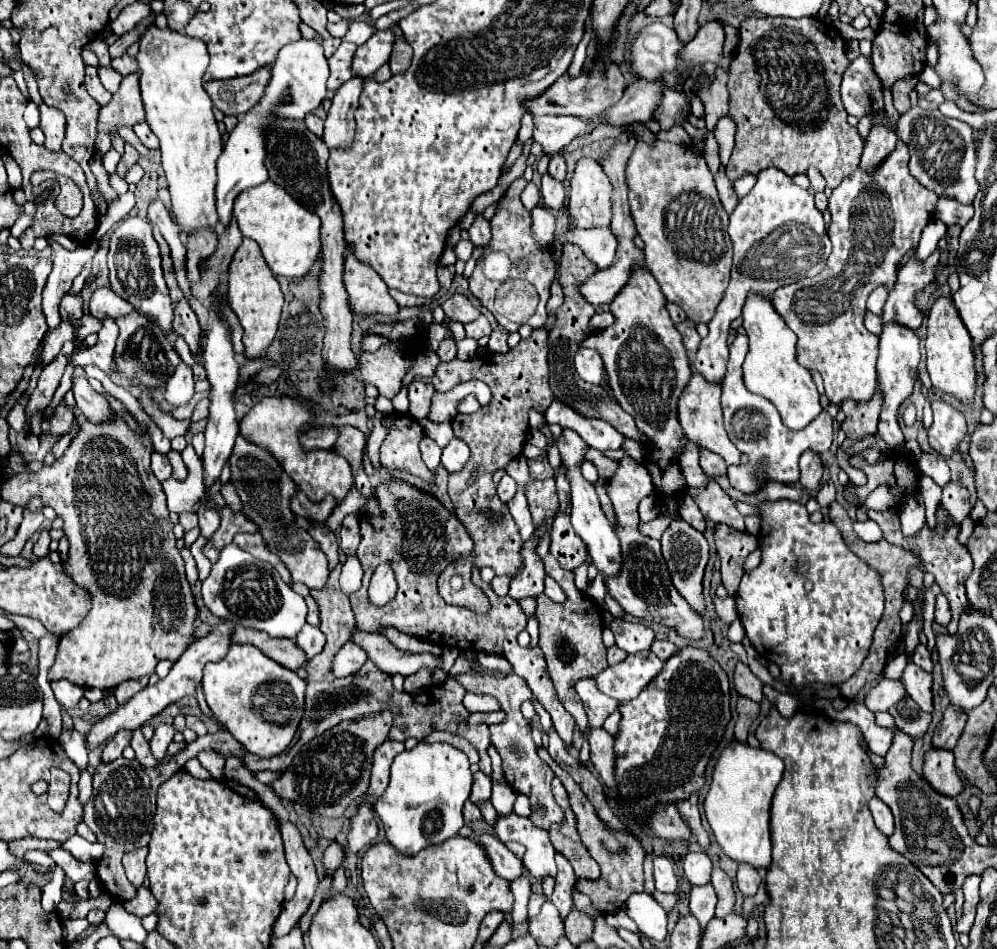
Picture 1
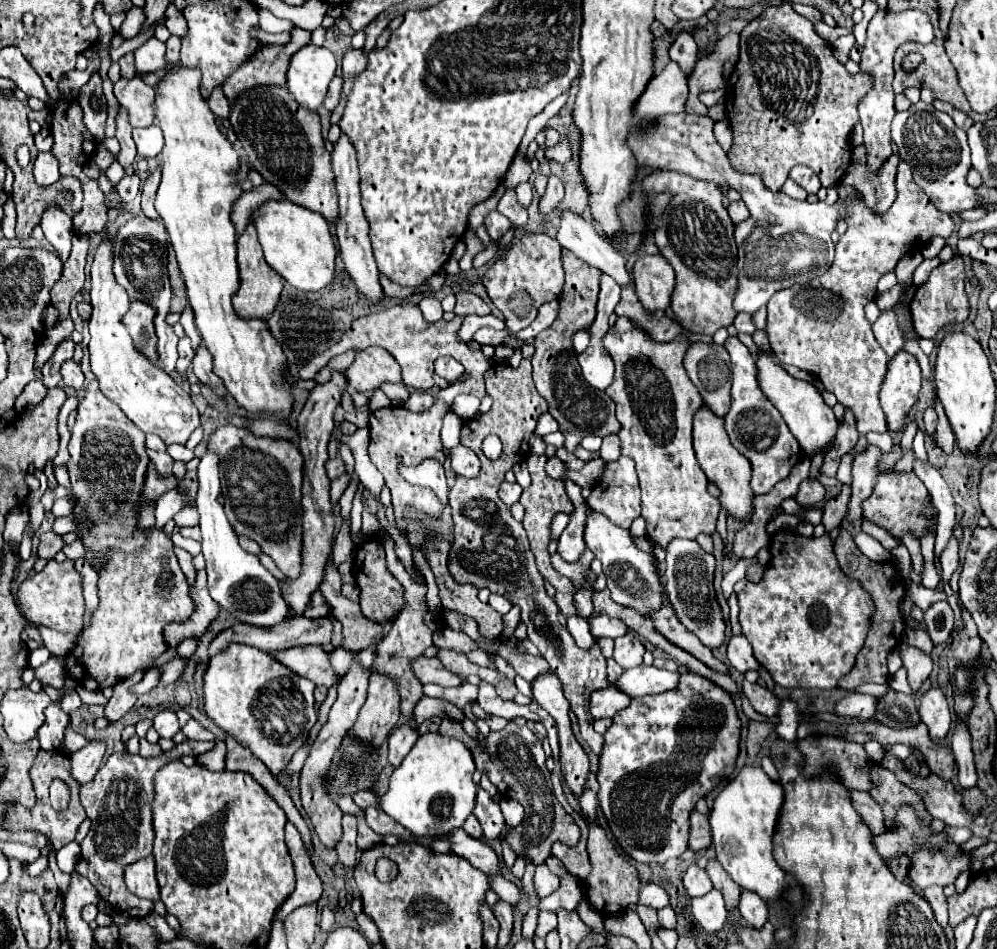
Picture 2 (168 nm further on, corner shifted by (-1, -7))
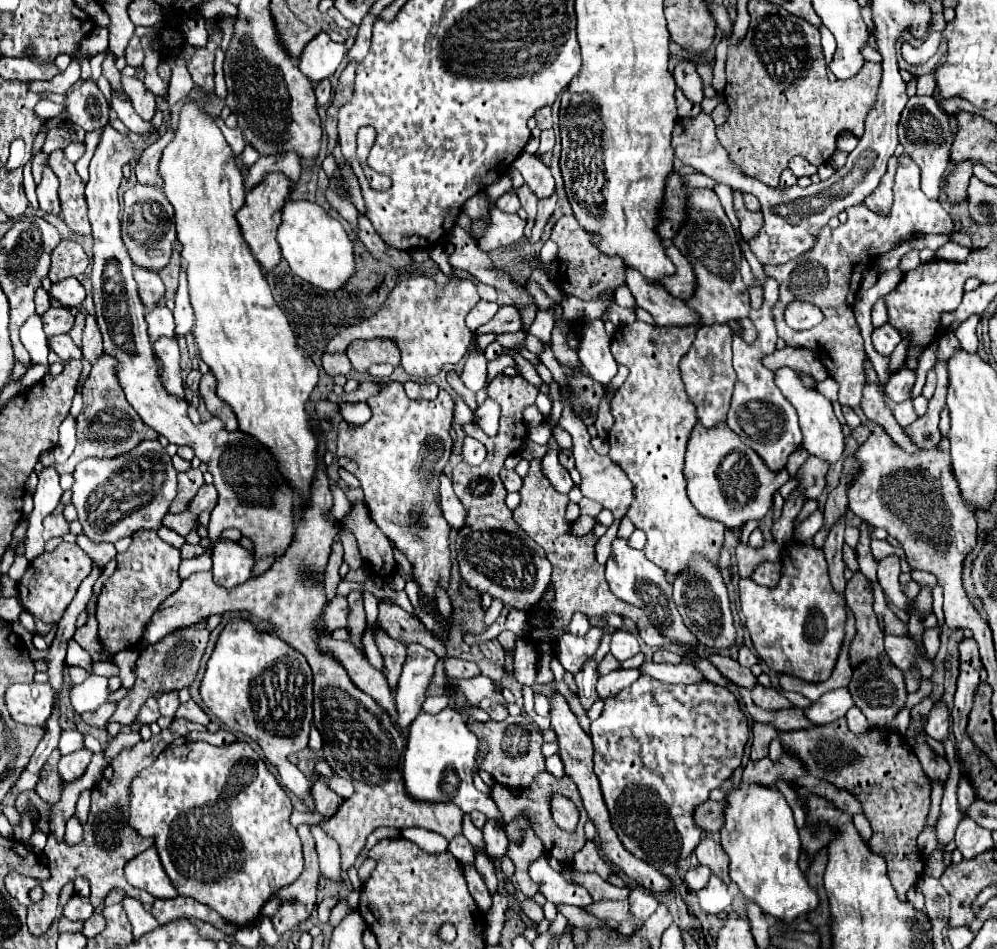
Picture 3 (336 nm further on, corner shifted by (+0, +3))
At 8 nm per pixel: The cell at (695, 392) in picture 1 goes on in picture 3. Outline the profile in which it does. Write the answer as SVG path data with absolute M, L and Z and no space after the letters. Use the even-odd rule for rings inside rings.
M696 423L686 449L684 477L688 481L688 497L692 505L708 519L720 521L728 529L748 521L760 521L772 505L772 495L790 479L786 471L770 471L764 461L746 447L726 423L706 429Z

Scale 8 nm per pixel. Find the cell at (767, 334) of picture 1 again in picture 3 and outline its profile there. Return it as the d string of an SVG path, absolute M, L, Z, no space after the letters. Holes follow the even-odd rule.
M782 367L776 371L776 387L782 391L782 395L794 405L794 409L798 411L798 417L800 417L800 431L802 431L802 447L810 453L810 455L816 455L820 459L826 459L830 463L836 463L842 453L844 453L844 435L842 435L842 427L834 415L834 409L832 409L832 403L822 395L818 393L814 387L808 387L804 385L802 377L788 369L788 367Z

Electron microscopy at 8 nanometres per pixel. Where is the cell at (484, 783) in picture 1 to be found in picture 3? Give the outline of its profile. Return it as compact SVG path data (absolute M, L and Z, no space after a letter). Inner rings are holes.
M486 821L484 825L484 839L486 839L486 851L490 857L504 857L506 855L506 845L508 845L508 839L506 839L506 831L502 827L502 823L498 821Z

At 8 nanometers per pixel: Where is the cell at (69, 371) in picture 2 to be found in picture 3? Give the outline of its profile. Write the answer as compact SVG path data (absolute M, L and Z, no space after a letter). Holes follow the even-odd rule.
M56 335L52 341L50 341L50 349L66 363L70 359L80 359L82 357L82 351L74 345L74 341L70 339L70 335Z

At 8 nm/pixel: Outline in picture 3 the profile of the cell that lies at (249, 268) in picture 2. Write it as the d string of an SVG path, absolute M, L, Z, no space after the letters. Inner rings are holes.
M270 173L258 187L254 187L246 195L244 207L236 213L236 219L238 219L240 229L242 229L242 237L246 239L252 255L256 257L256 261L260 263L260 267L264 271L272 271L282 261L280 247L276 243L276 231L278 231L278 225L280 225L282 205L286 203L290 193L292 193L290 181L282 173Z

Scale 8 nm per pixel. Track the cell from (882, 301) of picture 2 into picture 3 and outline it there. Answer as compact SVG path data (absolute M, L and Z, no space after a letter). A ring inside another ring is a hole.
M878 299L876 305L872 307L872 323L874 323L874 327L878 327L878 325L886 323L886 319L888 319L886 303L884 303L884 299Z

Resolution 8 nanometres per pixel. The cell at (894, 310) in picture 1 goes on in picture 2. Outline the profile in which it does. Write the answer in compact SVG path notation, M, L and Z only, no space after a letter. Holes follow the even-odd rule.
M883 311L879 315L879 319L873 323L873 333L879 341L879 345L885 349L887 357L893 359L905 345L903 333L897 327L897 319L895 319L895 311Z

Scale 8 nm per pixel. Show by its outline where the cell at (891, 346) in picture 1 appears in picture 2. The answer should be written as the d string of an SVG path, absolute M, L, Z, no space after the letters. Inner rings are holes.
M907 351L895 355L889 361L889 371L881 387L881 407L887 417L887 427L891 431L901 431L907 413L917 403L917 393L921 389L921 369Z

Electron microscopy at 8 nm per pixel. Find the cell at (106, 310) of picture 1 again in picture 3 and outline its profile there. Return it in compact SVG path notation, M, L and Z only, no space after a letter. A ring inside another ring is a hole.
M68 277L56 285L52 285L50 293L54 295L54 299L58 299L60 303L68 305L68 307L80 307L82 301L86 299L86 291L84 287L78 283L78 279Z

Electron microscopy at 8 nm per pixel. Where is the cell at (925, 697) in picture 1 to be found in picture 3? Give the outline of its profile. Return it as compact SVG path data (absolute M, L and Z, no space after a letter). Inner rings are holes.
M940 699L938 705L932 707L932 711L928 713L928 725L926 725L926 733L938 741L948 737L948 727L950 727L950 713L946 707L946 701Z

